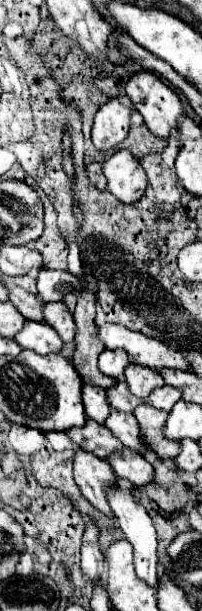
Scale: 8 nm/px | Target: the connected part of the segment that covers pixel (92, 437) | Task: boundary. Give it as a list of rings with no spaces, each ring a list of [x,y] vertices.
[[[88,420],[86,426],[82,428],[70,428],[68,436],[78,448],[94,452],[100,458],[108,458],[116,450],[124,448],[124,444],[106,426],[98,424],[96,420]]]

